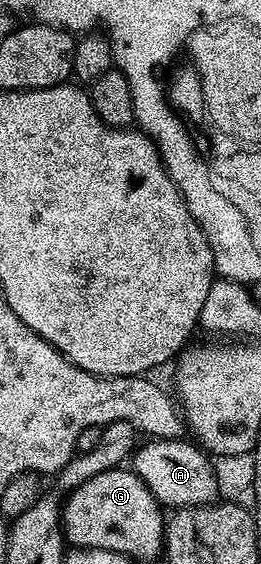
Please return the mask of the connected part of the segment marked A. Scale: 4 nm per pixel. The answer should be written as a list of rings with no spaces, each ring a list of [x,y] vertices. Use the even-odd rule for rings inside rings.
[[[151,438],[143,443],[147,444],[141,445],[140,448],[138,445],[134,449],[129,464],[139,475],[141,482],[149,486],[149,490],[160,505],[171,510],[178,510],[196,508],[202,504],[214,504],[220,499],[212,457],[200,448],[198,443],[187,438],[178,440]]]

